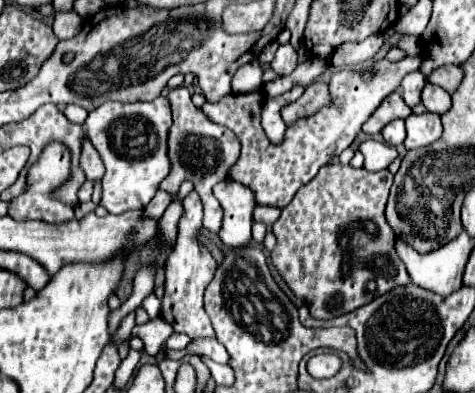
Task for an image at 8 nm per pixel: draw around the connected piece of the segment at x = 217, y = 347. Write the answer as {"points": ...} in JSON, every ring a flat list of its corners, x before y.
{"points":[[198,338,198,340,192,340,184,354,192,354,192,356,206,356,214,362,220,362,220,364,226,364,228,362,228,352,224,350,224,346,216,340,216,338]]}

